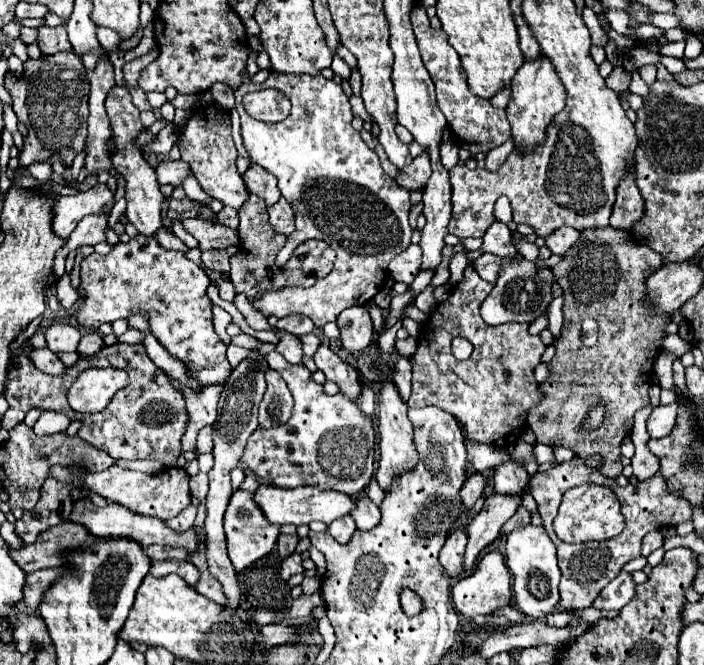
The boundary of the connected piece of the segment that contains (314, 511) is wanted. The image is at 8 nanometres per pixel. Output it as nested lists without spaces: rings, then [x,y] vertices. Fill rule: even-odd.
[[[259,484],[257,492],[255,492],[255,502],[261,506],[261,510],[265,512],[267,520],[271,520],[273,524],[311,524],[313,520],[319,520],[323,524],[331,524],[333,520],[351,514],[351,510],[355,510],[355,498],[335,492],[335,490],[319,490],[313,486],[299,486],[299,488],[277,488],[271,484]]]

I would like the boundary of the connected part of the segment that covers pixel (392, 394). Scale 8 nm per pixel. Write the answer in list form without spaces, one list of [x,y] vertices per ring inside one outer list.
[[[385,382],[383,390],[379,394],[379,434],[381,434],[381,442],[379,442],[379,452],[381,452],[381,460],[379,460],[379,468],[377,468],[377,482],[383,488],[383,492],[389,492],[393,480],[397,476],[403,474],[403,470],[413,470],[419,462],[419,452],[415,448],[413,442],[413,424],[407,418],[407,404],[399,398],[399,392],[395,388],[393,382]]]

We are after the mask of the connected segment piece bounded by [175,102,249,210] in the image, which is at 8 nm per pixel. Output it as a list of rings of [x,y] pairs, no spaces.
[[[217,102],[197,108],[193,114],[189,114],[187,124],[179,130],[175,146],[181,150],[181,158],[191,166],[197,182],[209,196],[235,210],[243,206],[249,192],[241,180],[241,174],[237,172],[237,148],[231,138],[231,114],[227,110],[223,110]]]

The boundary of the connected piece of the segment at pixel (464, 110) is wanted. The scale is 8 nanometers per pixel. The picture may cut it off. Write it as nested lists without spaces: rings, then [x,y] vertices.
[[[413,8],[413,32],[415,32],[417,44],[419,44],[421,56],[425,58],[427,70],[431,74],[431,80],[437,88],[439,108],[445,114],[447,124],[449,124],[451,132],[455,134],[455,138],[469,152],[489,152],[491,148],[503,144],[509,138],[509,122],[507,122],[505,110],[491,106],[489,100],[483,100],[469,90],[465,72],[459,64],[459,54],[447,42],[445,32],[433,30],[429,26],[429,18],[427,18],[425,10],[421,10],[421,8]]]

